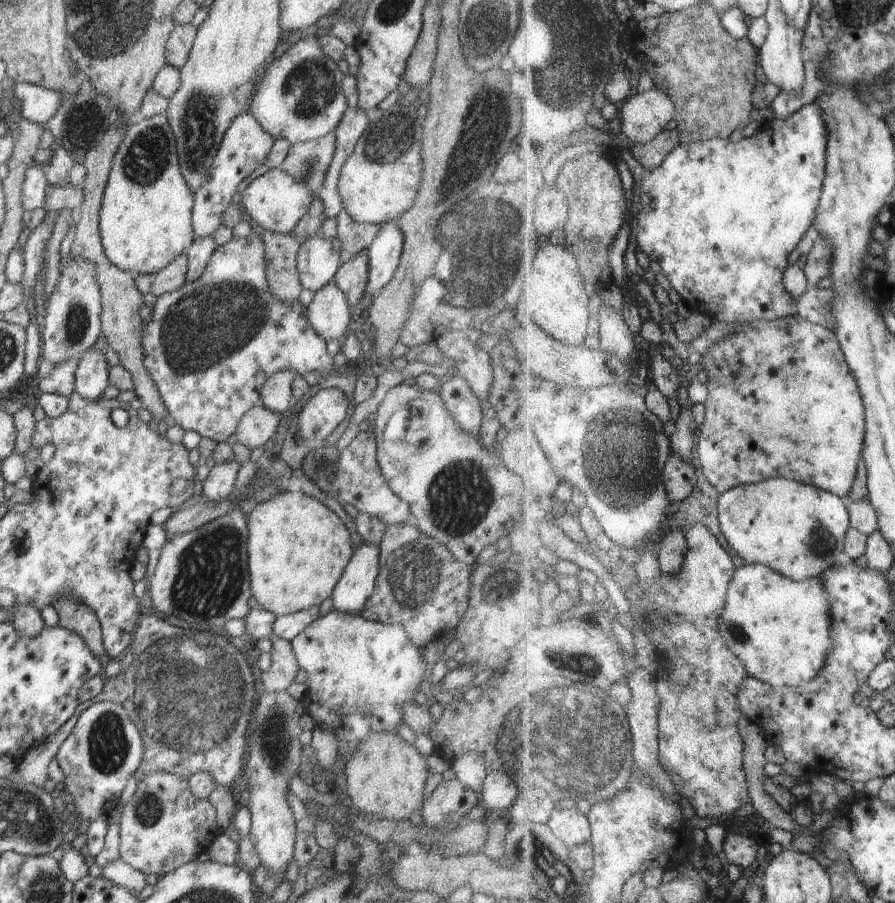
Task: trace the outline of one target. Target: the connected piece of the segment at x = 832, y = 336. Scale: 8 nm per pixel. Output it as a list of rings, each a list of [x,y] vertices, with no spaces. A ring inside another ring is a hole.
[[[802,315],[781,318],[775,323],[763,320],[754,322],[754,326],[748,323],[740,334],[730,334],[726,340],[715,344],[712,352],[716,360],[712,366],[708,366],[707,370],[710,385],[708,417],[705,425],[699,430],[697,444],[701,465],[706,470],[710,482],[719,488],[723,495],[742,484],[784,476],[784,478],[816,484],[818,488],[847,500],[854,490],[862,460],[862,448],[866,436],[866,408],[858,380],[854,378],[848,366],[848,360],[844,356],[836,332]],[[760,336],[766,344],[770,344],[770,348],[764,346],[760,348]],[[778,428],[780,430],[784,428],[786,436],[784,432],[780,434]],[[758,434],[762,436],[760,446],[752,450],[750,438],[754,440]]]

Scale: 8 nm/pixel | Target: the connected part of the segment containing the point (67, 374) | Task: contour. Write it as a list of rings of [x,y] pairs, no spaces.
[[[46,358],[38,360],[37,373],[34,380],[41,392],[69,397],[75,392],[75,372],[78,360],[70,358],[62,364],[52,364]]]

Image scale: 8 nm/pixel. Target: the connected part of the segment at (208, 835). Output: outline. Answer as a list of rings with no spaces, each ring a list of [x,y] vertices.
[[[154,772],[142,782],[137,782],[132,800],[124,806],[119,823],[120,860],[142,874],[164,876],[187,862],[194,861],[202,852],[207,852],[214,839],[223,833],[217,825],[214,806],[208,799],[196,798],[188,786],[187,779],[170,772]]]

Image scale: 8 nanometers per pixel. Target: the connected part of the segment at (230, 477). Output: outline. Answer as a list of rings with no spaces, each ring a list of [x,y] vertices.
[[[235,460],[224,462],[224,464],[215,464],[207,478],[203,481],[201,499],[210,502],[228,500],[232,496],[232,492],[234,492],[236,475],[240,467]]]

